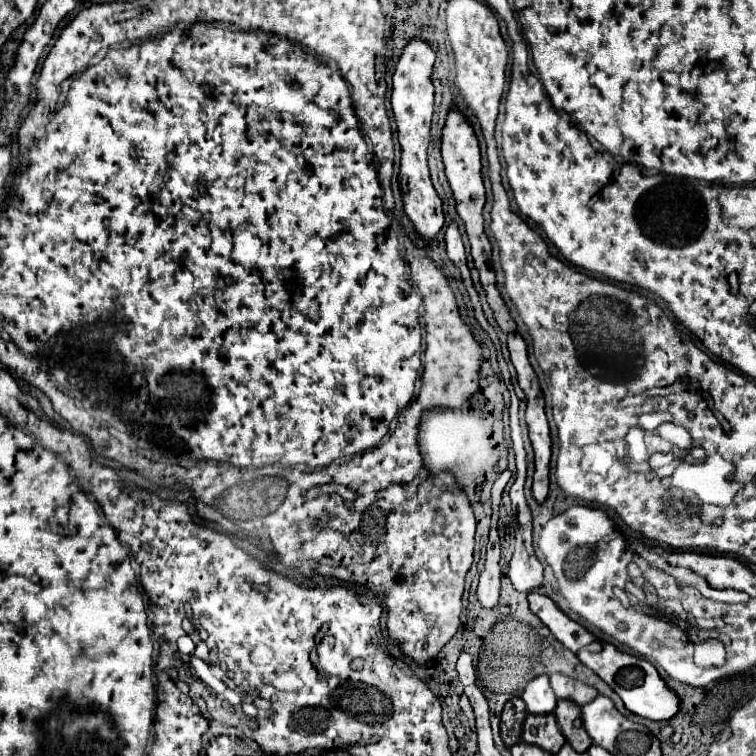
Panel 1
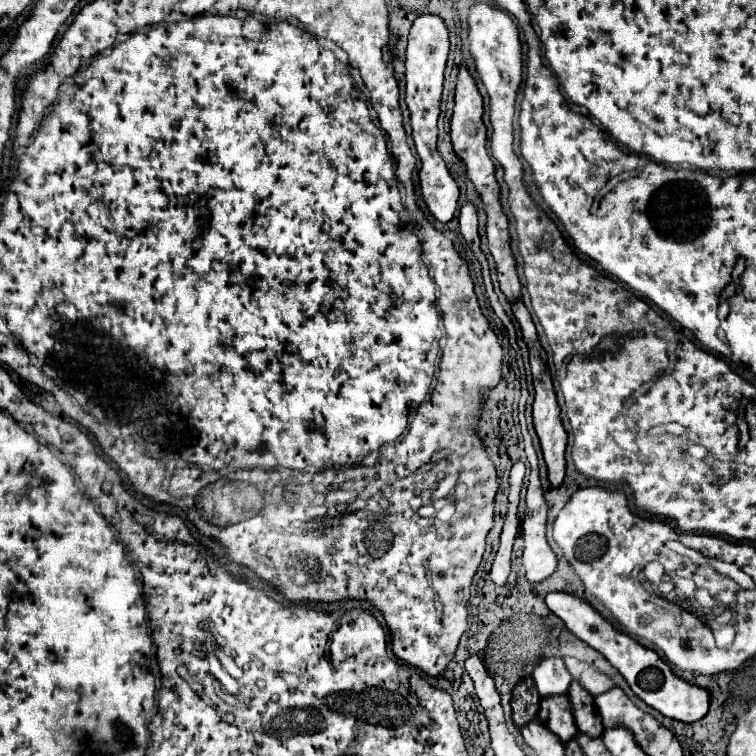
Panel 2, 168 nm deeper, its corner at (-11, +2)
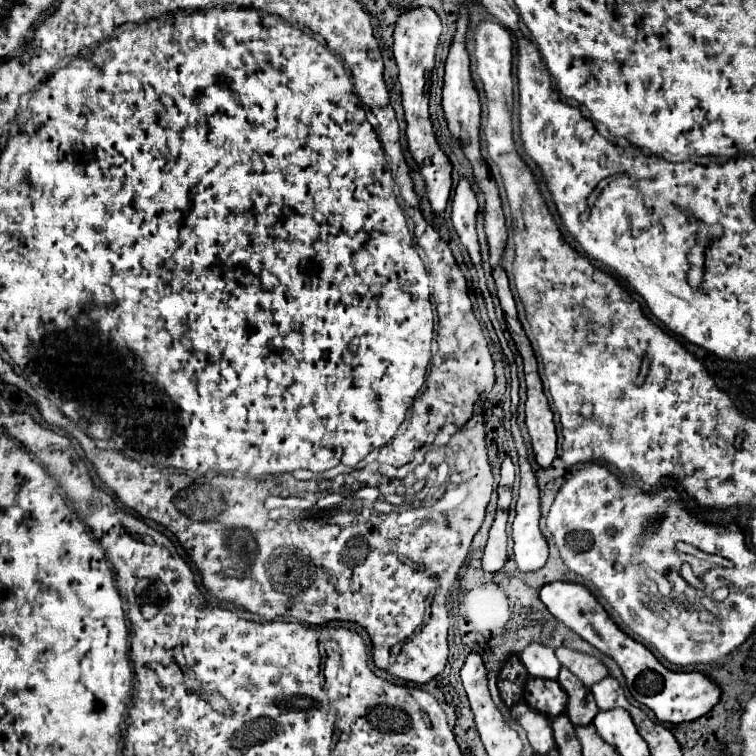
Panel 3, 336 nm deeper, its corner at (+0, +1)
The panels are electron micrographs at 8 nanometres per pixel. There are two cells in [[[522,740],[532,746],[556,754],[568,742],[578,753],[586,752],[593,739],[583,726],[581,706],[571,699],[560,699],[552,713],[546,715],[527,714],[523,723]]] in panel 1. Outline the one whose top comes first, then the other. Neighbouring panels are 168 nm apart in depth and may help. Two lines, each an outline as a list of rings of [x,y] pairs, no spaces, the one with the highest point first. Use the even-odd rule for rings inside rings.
[[[560,699],[555,706],[554,715],[571,748],[578,753],[586,752],[594,741],[583,726],[581,706],[571,699]]]
[[[554,712],[546,715],[527,714],[521,737],[526,743],[542,747],[542,750],[549,751],[550,754],[556,754],[566,742]]]

